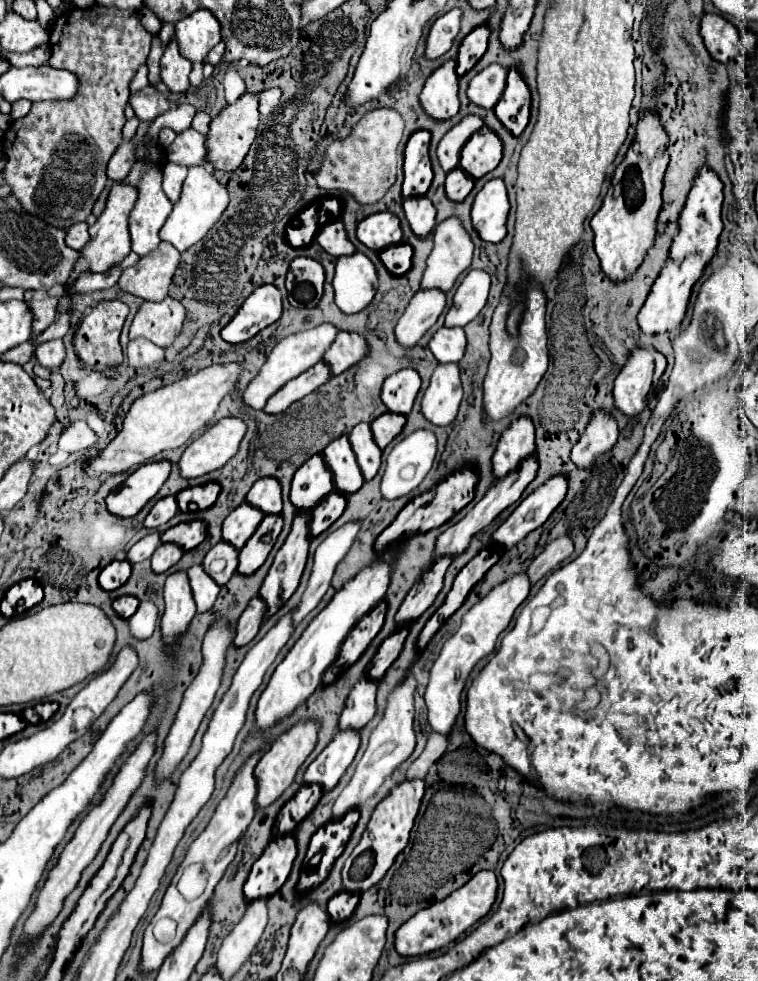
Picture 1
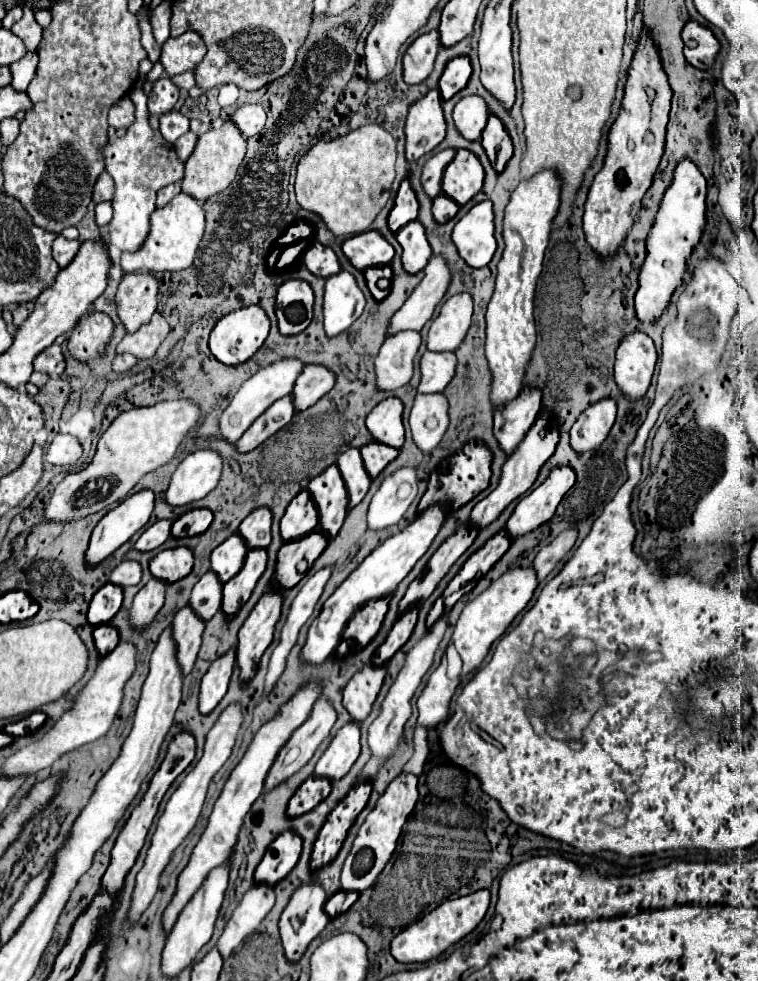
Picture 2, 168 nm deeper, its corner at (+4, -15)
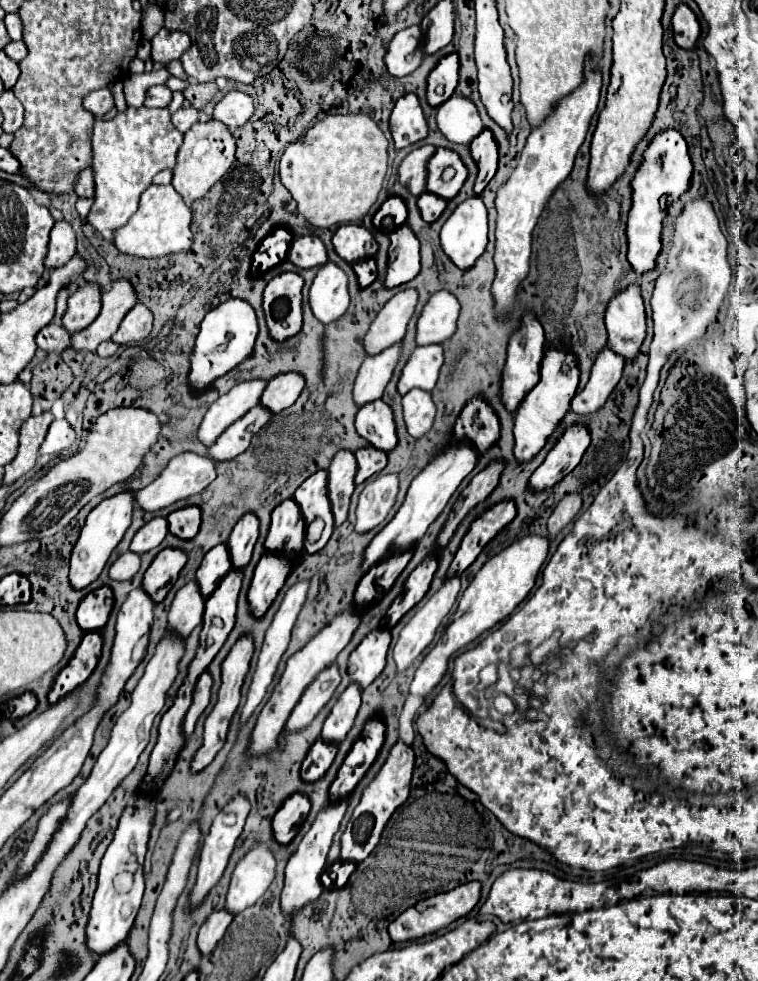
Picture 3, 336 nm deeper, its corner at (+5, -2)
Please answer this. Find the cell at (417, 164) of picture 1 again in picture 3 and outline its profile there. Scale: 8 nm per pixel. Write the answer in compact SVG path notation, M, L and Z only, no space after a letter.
M389 197L375 213L373 227L379 231L385 231L385 233L391 233L393 229L401 227L405 223L405 219L407 219L407 207L405 207L403 199Z

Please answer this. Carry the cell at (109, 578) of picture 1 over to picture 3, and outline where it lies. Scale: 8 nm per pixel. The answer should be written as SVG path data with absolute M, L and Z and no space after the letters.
M99 587L91 591L77 609L77 623L81 631L101 631L107 625L109 613L113 609L113 591L109 587Z

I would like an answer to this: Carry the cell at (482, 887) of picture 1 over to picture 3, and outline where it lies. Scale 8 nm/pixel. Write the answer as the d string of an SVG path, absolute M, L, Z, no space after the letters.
M471 881L465 885L459 885L447 893L439 893L433 897L427 897L423 901L419 901L417 905L409 907L407 911L403 911L391 925L389 925L389 935L393 941L411 941L411 939L419 939L425 935L431 935L443 927L447 927L449 923L457 921L459 917L467 915L479 901L479 893L481 893L481 883L479 881Z

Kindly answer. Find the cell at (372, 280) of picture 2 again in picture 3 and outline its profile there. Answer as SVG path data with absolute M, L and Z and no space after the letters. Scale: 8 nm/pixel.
M361 259L361 261L353 263L351 267L353 267L361 287L369 287L377 277L377 269L375 269L375 261L373 259Z

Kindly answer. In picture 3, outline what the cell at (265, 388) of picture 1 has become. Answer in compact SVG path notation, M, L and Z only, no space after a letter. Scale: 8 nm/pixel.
M245 381L235 385L229 393L219 397L205 413L199 429L197 429L197 439L205 445L211 447L217 437L233 425L237 419L241 419L251 407L259 403L259 397L265 389L267 381Z

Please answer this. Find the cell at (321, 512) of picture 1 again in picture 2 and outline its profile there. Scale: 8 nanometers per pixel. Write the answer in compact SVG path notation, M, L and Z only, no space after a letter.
M312 532L304 536L304 540L292 540L292 544L284 544L278 552L272 586L280 590L296 586L326 546L328 536L320 536L320 532Z

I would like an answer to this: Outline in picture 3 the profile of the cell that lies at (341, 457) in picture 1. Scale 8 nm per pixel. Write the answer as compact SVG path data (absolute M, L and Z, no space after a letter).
M317 471L307 481L303 481L299 491L295 491L293 499L301 509L305 525L309 525L315 519L325 521L321 539L317 543L305 543L305 551L309 555L313 555L327 545L327 541L333 533L333 515L331 515L331 503L327 497L327 471Z

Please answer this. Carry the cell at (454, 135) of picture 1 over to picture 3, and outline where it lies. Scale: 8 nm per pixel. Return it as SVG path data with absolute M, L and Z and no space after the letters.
M423 145L413 149L399 165L397 181L405 185L415 197L425 191L425 179L427 179L427 159L435 153L435 147Z

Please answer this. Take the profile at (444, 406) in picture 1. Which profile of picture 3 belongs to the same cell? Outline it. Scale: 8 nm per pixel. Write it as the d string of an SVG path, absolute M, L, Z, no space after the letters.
M411 389L403 397L403 419L411 437L415 439L423 437L433 427L435 419L435 405L431 393L421 389Z

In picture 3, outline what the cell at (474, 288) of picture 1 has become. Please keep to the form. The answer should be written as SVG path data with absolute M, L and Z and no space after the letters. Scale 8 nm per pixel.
M437 291L423 307L417 319L417 345L443 343L455 333L459 317L459 301L449 291Z

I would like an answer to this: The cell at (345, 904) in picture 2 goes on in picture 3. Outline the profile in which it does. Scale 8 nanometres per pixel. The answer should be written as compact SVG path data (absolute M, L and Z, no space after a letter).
M337 859L323 871L323 887L325 889L339 889L347 883L349 875L355 871L355 863L343 863L343 859Z

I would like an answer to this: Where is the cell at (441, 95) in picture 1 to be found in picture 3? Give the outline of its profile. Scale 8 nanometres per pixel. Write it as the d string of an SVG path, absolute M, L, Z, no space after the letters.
M407 93L395 103L395 109L389 117L389 131L395 149L403 149L427 137L427 119L421 111L417 95Z

